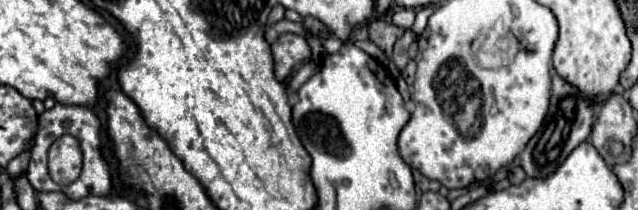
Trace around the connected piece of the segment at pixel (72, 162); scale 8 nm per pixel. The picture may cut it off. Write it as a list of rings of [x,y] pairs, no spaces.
[[[63,135],[51,145],[49,175],[61,185],[69,185],[81,175],[81,147],[73,135]]]

